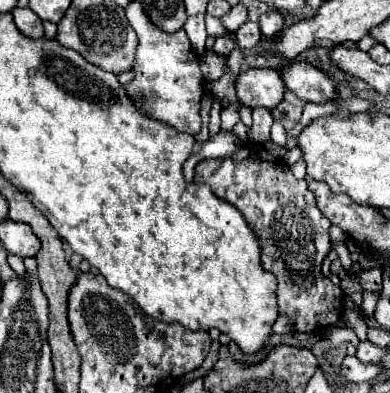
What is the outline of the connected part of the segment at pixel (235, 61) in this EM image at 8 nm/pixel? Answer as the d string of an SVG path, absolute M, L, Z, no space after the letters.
M236 45L233 52L231 52L227 57L228 66L235 77L237 77L240 73L240 66L242 64L243 57L243 51L239 45Z

